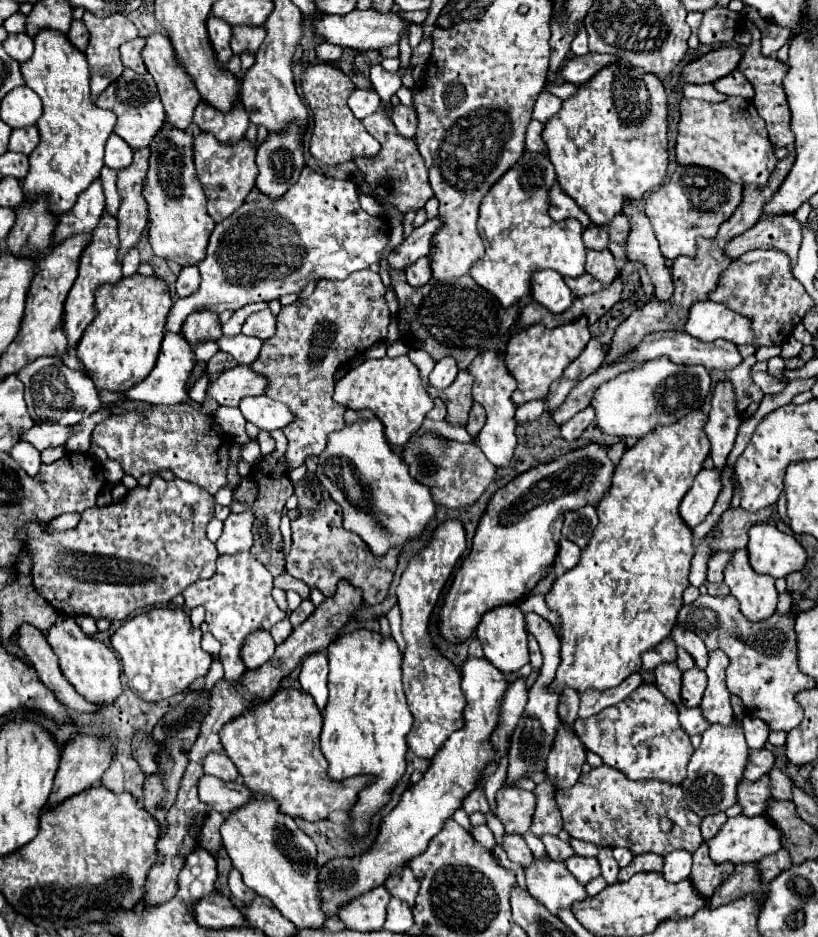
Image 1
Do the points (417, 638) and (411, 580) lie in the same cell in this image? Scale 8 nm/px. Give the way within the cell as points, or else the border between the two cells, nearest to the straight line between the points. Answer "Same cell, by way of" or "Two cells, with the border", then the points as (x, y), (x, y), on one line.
Same cell, by way of (420, 586)

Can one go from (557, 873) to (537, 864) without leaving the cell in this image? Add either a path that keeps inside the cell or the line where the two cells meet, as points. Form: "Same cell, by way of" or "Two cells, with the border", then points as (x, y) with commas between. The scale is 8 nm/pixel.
Same cell, by way of (547, 872)

